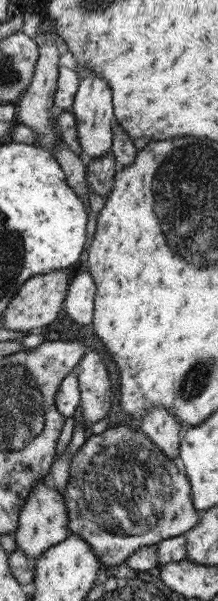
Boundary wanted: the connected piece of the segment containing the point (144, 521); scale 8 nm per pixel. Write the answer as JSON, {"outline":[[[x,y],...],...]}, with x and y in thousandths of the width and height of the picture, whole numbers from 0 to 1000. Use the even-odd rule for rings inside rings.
{"outline":[[[596,709],[486,712],[459,722],[422,722],[326,760],[317,792],[289,829],[307,844],[307,870],[321,889],[362,890],[427,917],[431,930],[482,942],[564,938],[615,915],[693,908],[729,900],[839,890],[908,870],[862,795],[821,787],[766,762],[642,714]]]}

